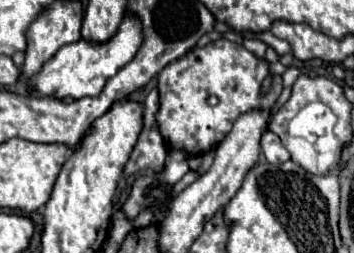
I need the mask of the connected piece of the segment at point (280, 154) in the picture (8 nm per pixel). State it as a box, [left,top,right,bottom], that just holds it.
[261,131,291,163]

